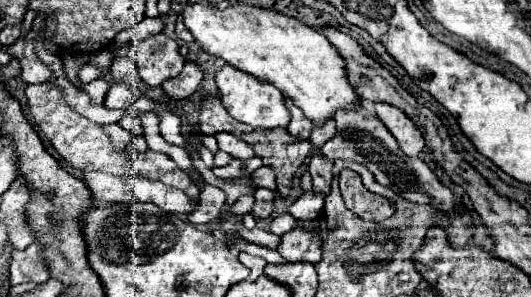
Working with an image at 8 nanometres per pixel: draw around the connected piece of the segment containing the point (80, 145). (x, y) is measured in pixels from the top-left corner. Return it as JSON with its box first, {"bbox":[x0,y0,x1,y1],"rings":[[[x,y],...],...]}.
{"bbox":[25,82,199,198],"rings":[[[47,82],[47,84],[27,84],[25,96],[31,108],[31,116],[39,124],[39,130],[47,136],[47,140],[53,144],[53,148],[73,166],[79,170],[99,170],[115,176],[141,176],[149,180],[161,180],[167,186],[183,190],[189,198],[199,198],[199,188],[193,184],[193,180],[167,156],[161,152],[145,150],[139,152],[131,146],[125,146],[123,150],[115,150],[109,136],[103,132],[101,124],[95,124],[83,116],[79,116],[67,102],[65,94],[59,86]]]}

